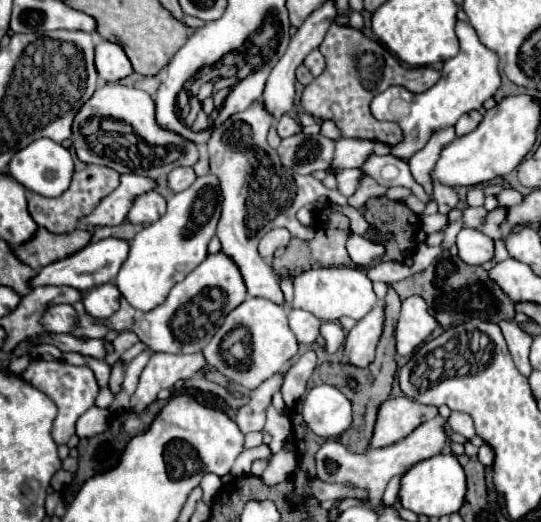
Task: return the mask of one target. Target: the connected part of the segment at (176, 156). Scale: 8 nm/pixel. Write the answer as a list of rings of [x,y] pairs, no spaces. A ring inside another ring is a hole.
[[[104,84],[92,94],[92,98],[74,116],[72,140],[80,162],[106,166],[118,174],[132,172],[162,178],[174,168],[194,166],[198,160],[198,146],[194,146],[194,142],[186,142],[178,134],[162,130],[154,122],[152,98],[138,88],[122,84]],[[108,118],[124,122],[126,126],[108,126]]]

